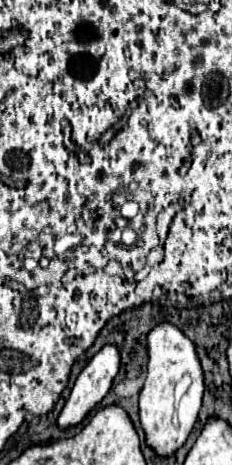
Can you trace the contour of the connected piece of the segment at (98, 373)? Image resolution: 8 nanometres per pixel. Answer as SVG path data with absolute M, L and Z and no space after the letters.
M105 345L79 373L69 399L61 415L57 417L59 429L69 429L87 419L87 415L109 393L113 379L119 371L119 351L113 345Z

